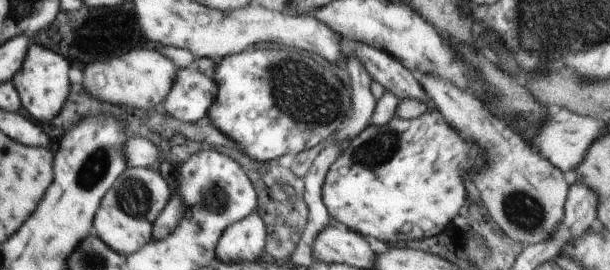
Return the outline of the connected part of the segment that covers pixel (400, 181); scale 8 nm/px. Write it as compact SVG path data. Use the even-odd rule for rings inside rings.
M427 112L414 119L395 116L387 124L364 128L342 150L326 174L322 199L333 221L342 222L360 235L373 236L381 242L431 238L464 212L461 206L467 202L467 190L461 172L473 166L485 166L483 152L445 124L439 112Z

